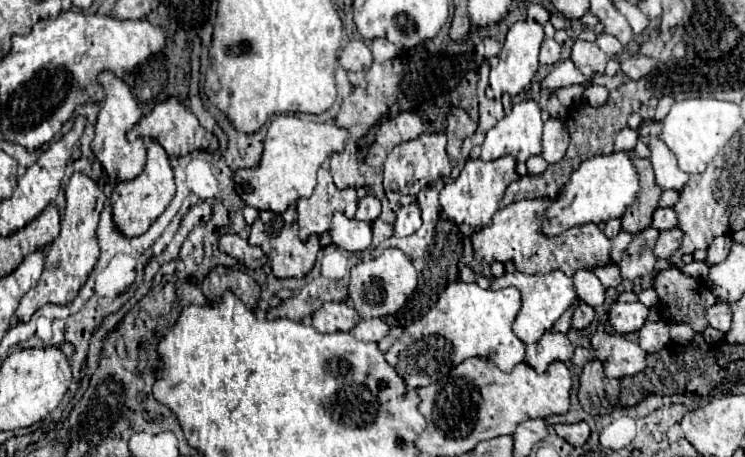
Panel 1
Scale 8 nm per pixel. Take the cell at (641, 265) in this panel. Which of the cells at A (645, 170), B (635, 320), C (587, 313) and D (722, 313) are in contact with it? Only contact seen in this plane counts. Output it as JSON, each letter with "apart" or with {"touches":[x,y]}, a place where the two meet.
{"A":{"touches":[641,230]},"B":"apart","C":"apart","D":"apart"}

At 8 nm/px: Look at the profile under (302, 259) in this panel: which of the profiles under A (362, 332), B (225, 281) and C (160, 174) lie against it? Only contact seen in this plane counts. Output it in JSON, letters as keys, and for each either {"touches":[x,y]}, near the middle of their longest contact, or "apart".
{"A":"apart","B":"apart","C":"apart"}

